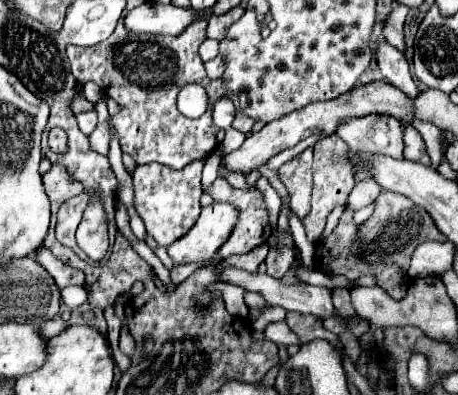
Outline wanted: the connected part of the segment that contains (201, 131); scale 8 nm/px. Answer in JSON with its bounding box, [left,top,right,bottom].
[68,19,226,169]

